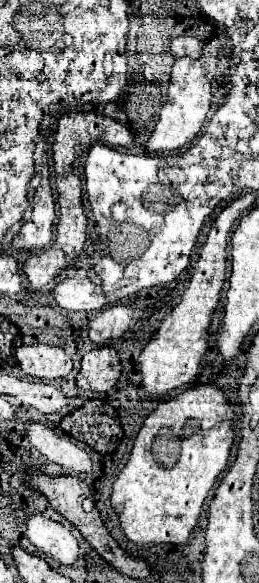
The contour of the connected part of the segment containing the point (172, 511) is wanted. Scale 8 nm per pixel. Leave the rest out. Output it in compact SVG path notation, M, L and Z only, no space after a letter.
M197 384L179 396L161 402L145 420L141 426L135 446L131 452L131 458L127 466L119 472L115 484L113 484L113 494L111 494L111 504L119 514L121 528L127 534L129 540L133 540L139 546L149 546L149 544L185 544L189 538L191 530L197 524L201 506L213 488L217 476L225 470L229 456L231 456L231 446L235 440L235 422L237 410L231 406L227 400L225 392L215 384Z

